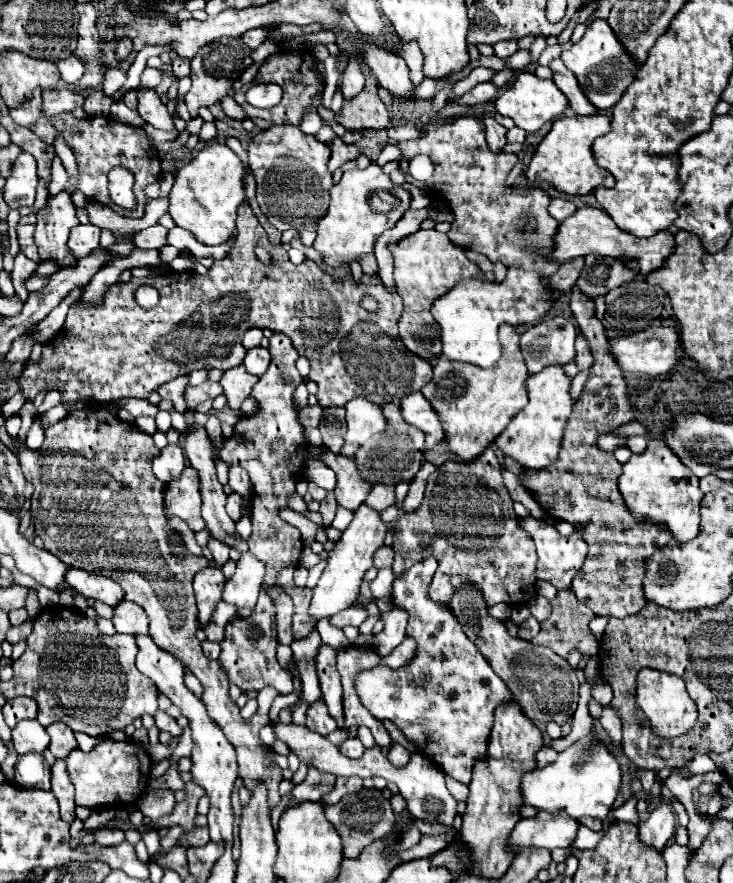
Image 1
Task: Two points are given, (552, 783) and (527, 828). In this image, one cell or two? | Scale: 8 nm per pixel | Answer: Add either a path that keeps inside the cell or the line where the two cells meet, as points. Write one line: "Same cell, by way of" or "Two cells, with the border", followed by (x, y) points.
Two cells, with the border (537, 812), (547, 811), (548, 813), (551, 813), (553, 815), (565, 815), (569, 818), (578, 820)

